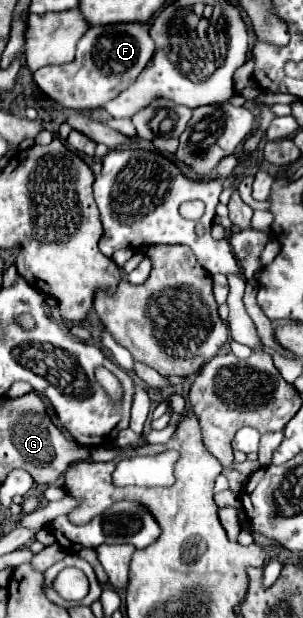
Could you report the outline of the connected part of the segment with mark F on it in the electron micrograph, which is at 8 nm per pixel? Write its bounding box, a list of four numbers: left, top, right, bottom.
[34,22,154,112]

